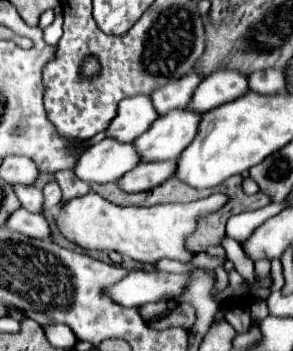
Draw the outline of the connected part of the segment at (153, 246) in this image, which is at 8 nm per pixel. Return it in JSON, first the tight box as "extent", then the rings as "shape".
{"extent":[57,193,227,263],"shape":[[[87,193],[85,197],[73,199],[71,203],[65,203],[61,207],[61,215],[57,219],[59,231],[73,243],[85,247],[85,249],[109,249],[117,251],[121,255],[127,255],[139,263],[157,263],[157,259],[177,259],[177,261],[189,261],[193,254],[185,249],[185,240],[189,235],[197,231],[197,225],[203,217],[217,213],[227,203],[227,195],[211,195],[207,199],[199,199],[193,203],[165,203],[165,205],[153,205],[153,207],[119,207],[111,201],[103,199],[97,193]]]}

